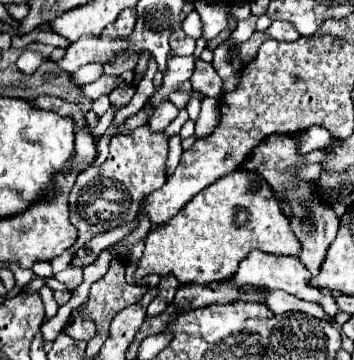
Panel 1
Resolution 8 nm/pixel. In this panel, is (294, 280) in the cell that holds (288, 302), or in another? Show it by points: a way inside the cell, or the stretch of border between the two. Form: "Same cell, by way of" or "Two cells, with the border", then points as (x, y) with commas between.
Two cells, with the border (262, 289), (287, 291), (290, 295), (298, 297), (298, 299), (317, 303), (325, 311), (325, 314), (331, 318)

